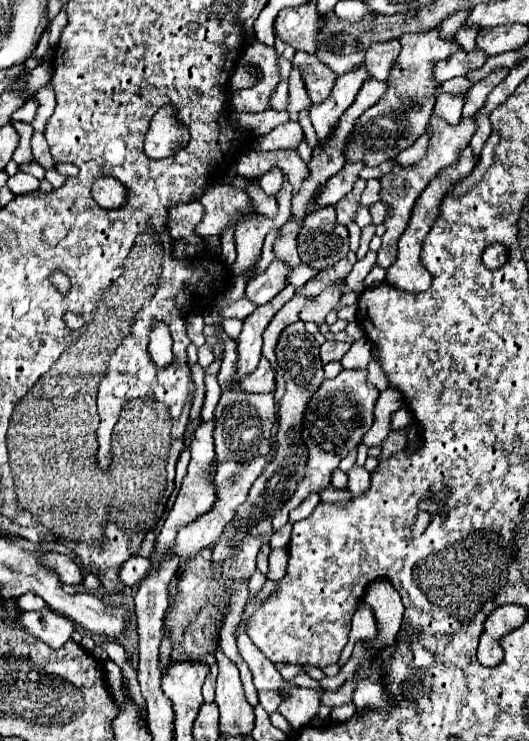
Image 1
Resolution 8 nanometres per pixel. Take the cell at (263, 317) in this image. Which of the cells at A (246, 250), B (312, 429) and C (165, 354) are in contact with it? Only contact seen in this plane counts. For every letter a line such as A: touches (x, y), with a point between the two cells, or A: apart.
A: apart
B: apart
C: apart

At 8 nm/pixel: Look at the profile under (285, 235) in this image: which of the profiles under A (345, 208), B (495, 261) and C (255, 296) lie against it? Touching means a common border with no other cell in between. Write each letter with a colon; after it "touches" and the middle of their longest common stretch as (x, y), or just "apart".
A: apart
B: apart
C: touches (283, 262)

